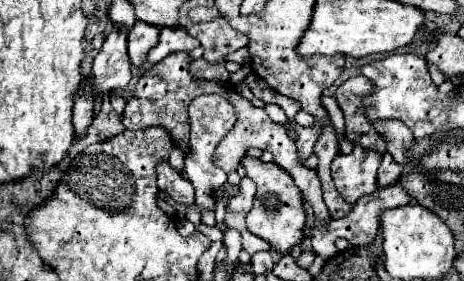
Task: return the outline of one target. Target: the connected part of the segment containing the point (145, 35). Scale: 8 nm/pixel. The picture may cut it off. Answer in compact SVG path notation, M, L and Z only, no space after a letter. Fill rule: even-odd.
M144 22L134 24L134 30L128 34L128 54L130 54L130 62L136 68L142 68L142 64L146 62L150 48L158 42L158 34L160 34L158 26Z

